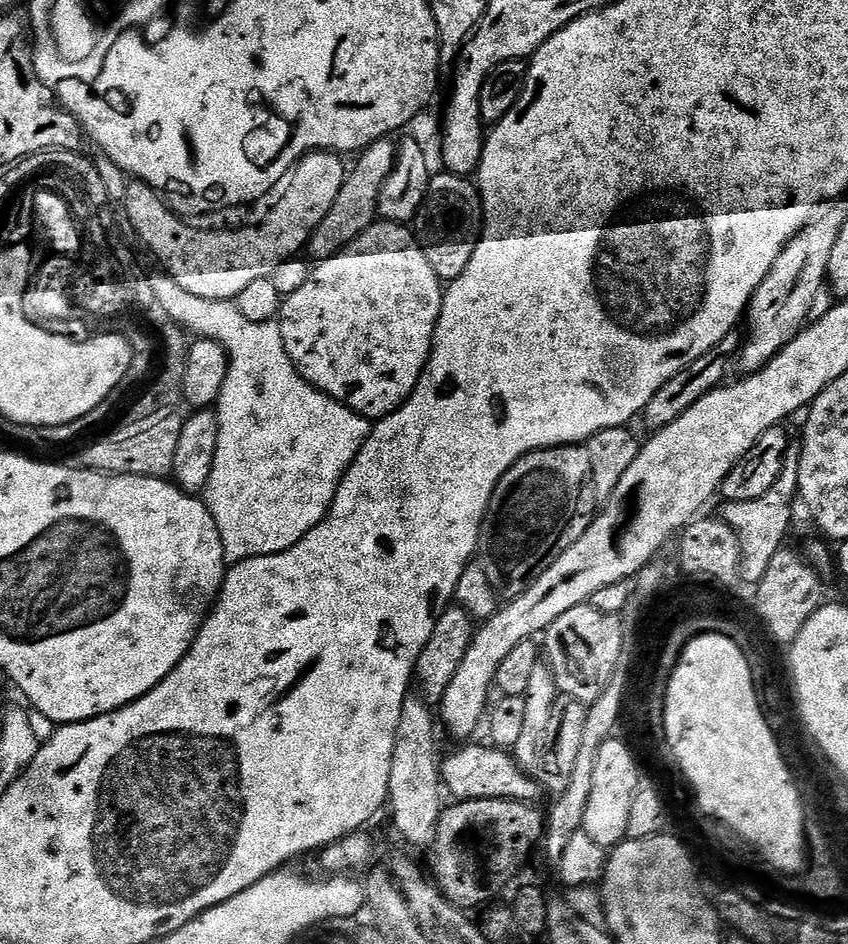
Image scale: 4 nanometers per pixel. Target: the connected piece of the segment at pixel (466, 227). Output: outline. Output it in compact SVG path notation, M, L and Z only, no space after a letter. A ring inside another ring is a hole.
M447 170L429 175L426 194L410 221L410 231L420 243L426 262L434 266L434 274L442 282L457 280L470 262L470 254L482 228L480 189L467 176L459 176Z

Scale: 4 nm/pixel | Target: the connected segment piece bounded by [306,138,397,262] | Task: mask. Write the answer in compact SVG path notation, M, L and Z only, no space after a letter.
M385 138L376 140L369 148L363 149L355 157L356 165L351 165L350 171L347 173L346 179L342 182L342 190L338 194L338 198L334 198L334 202L330 206L328 212L321 217L316 223L316 228L313 229L306 243L306 252L313 256L313 261L319 262L330 258L335 252L339 252L345 244L351 244L369 224L377 219L378 213L376 210L376 198L380 195L380 183L384 181L388 174L389 168L392 167L396 158L397 145L391 144L391 139Z

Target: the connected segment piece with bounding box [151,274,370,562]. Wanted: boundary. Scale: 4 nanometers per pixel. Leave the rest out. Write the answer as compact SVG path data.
M167 274L159 275L151 277L152 298L157 299L167 313L176 320L177 324L187 329L193 337L213 340L228 351L226 382L222 382L220 396L214 405L216 421L218 422L218 450L214 450L214 466L210 470L208 484L202 493L202 499L207 504L210 514L218 526L218 534L222 538L222 550L224 551L225 561L235 562L245 560L250 556L269 556L274 552L284 552L285 549L298 543L314 525L324 521L328 508L334 502L334 494L338 490L344 471L352 465L353 458L355 458L358 450L368 438L370 431L369 421L361 416L359 412L353 410L353 408L347 408L347 406L334 399L334 397L327 396L325 392L319 392L313 384L307 384L301 378L299 368L294 366L294 362L286 354L282 330L275 319L263 320L263 318L260 318L250 321L249 318L243 316L235 302L198 298L198 294L190 294L190 290L182 290L182 286L178 286L178 282L173 276Z

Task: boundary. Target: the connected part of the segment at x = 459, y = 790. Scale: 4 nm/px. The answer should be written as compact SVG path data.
M468 744L465 748L450 753L445 760L443 757L442 763L439 765L443 787L447 791L449 788L456 798L469 798L478 802L482 798L536 802L540 796L540 784L534 777L527 776L520 769L521 761L503 747L485 744Z

